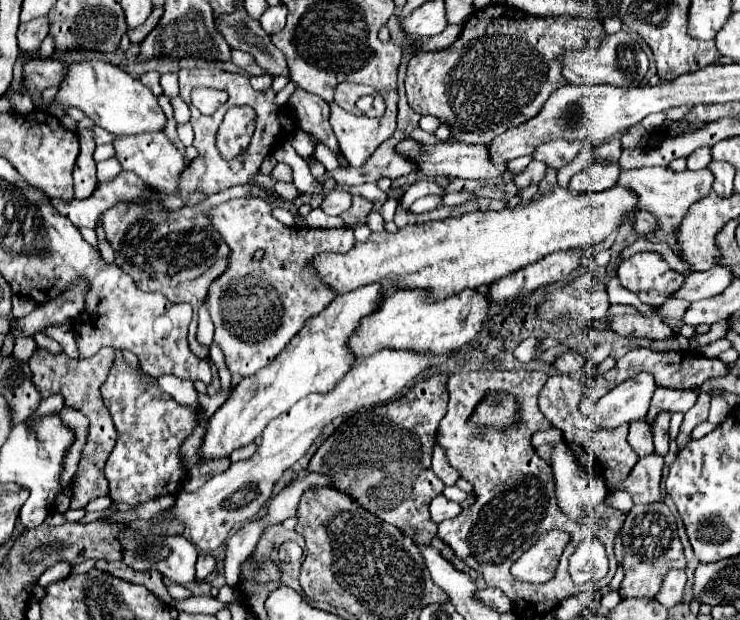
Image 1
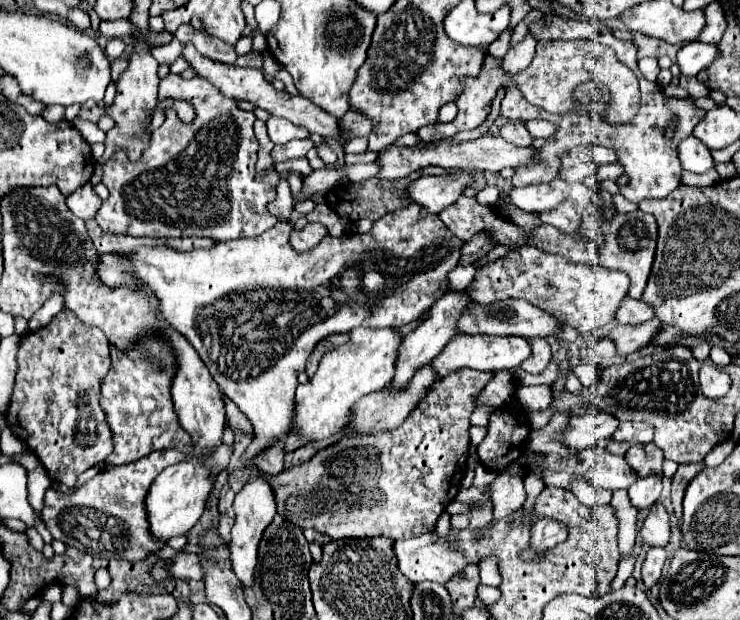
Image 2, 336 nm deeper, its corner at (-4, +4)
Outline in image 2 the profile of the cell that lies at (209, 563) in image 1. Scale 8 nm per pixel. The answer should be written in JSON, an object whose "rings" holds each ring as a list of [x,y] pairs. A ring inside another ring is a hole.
{"rings":[[[180,552],[170,560],[170,564],[172,564],[170,572],[176,578],[184,578],[184,580],[202,580],[204,578],[202,568],[200,568],[200,560],[196,554]]]}

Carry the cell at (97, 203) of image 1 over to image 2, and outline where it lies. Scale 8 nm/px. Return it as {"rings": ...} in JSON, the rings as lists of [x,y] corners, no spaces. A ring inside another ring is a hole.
{"rings":[[[168,74],[158,88],[158,100],[194,100],[196,120],[194,124],[182,124],[172,108],[164,110],[164,124],[152,132],[150,144],[140,156],[140,160],[130,162],[124,150],[112,154],[104,164],[104,184],[110,196],[102,202],[96,212],[98,226],[108,234],[126,234],[142,238],[254,238],[272,228],[278,218],[268,212],[268,204],[276,200],[274,186],[260,186],[256,180],[256,160],[258,160],[258,140],[252,132],[256,116],[244,112],[236,106],[236,100],[226,98],[212,86],[206,78],[194,76],[190,80],[180,74]]]}

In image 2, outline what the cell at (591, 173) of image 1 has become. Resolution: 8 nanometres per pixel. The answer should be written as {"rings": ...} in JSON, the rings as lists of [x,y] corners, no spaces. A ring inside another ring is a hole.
{"rings":[[[556,178],[546,184],[532,184],[524,188],[512,188],[508,194],[512,204],[526,210],[526,212],[542,212],[556,208],[564,198],[564,180]]]}

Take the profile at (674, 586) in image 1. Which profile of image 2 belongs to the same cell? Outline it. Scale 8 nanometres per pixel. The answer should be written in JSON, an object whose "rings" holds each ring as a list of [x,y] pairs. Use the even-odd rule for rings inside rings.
{"rings":[[[650,548],[648,550],[646,560],[642,564],[642,582],[646,588],[652,588],[658,582],[664,562],[666,562],[666,550],[664,548]]]}

